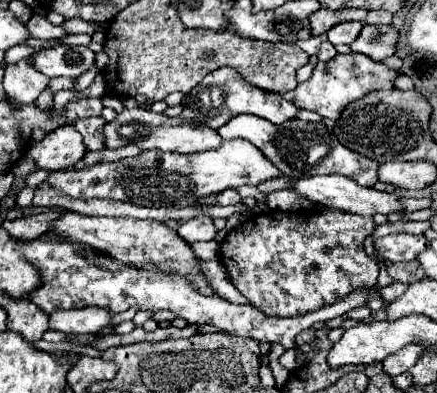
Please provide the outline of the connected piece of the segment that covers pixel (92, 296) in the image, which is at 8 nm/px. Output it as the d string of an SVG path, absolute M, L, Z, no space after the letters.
M31 239L31 241L17 241L25 257L41 269L43 275L43 285L29 293L27 299L31 299L39 309L45 313L53 313L57 309L77 309L77 307L107 307L113 315L123 313L129 307L139 307L149 309L149 311L161 311L169 309L177 313L179 317L187 319L189 323L211 323L215 327L225 329L231 335L241 335L241 337L253 337L257 341L267 341L267 343L279 343L285 351L295 347L295 335L313 327L319 321L329 321L333 317L345 315L355 307L361 307L369 301L369 293L375 291L379 293L379 287L373 289L357 289L355 293L349 293L343 301L335 301L335 305L325 305L323 309L317 309L315 313L307 313L303 317L267 317L253 305L235 305L229 303L221 297L205 297L201 295L185 277L179 277L177 273L153 273L153 271L141 271L129 265L119 263L113 257L105 255L77 255L71 251L69 243L49 243L41 239Z

